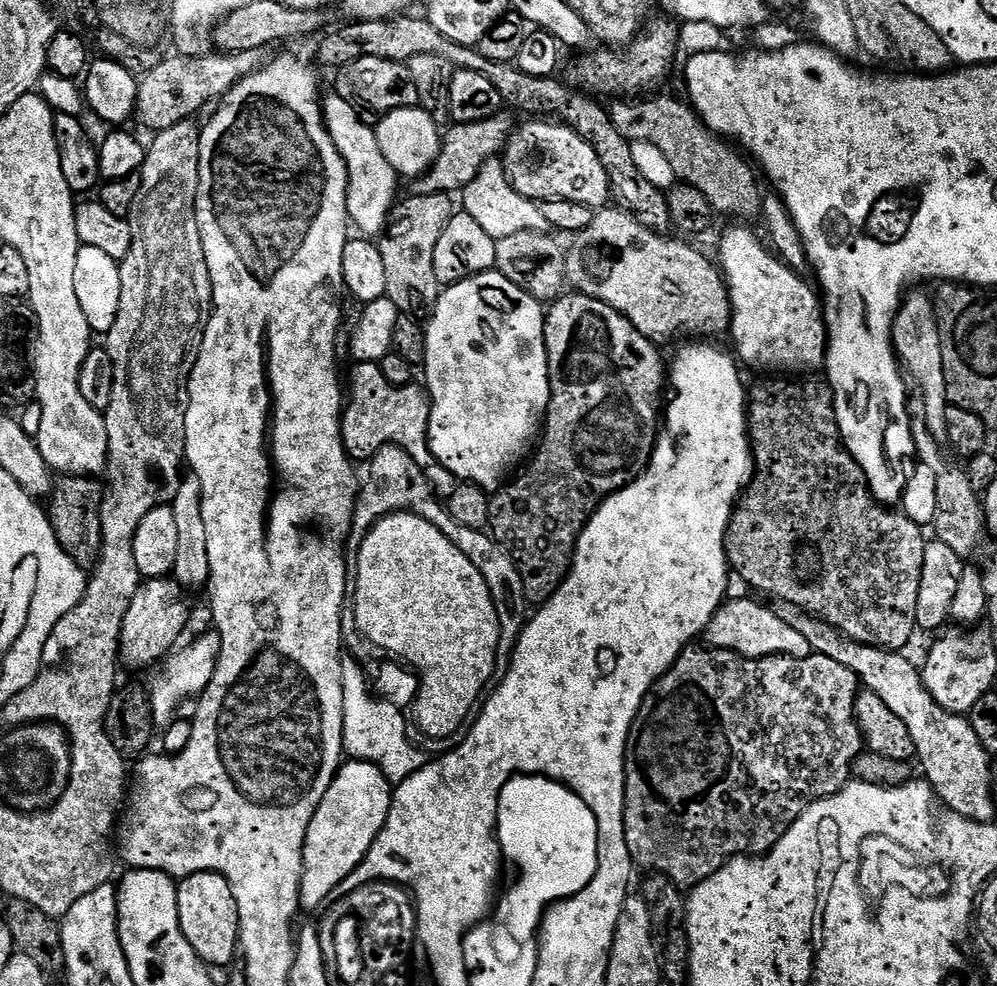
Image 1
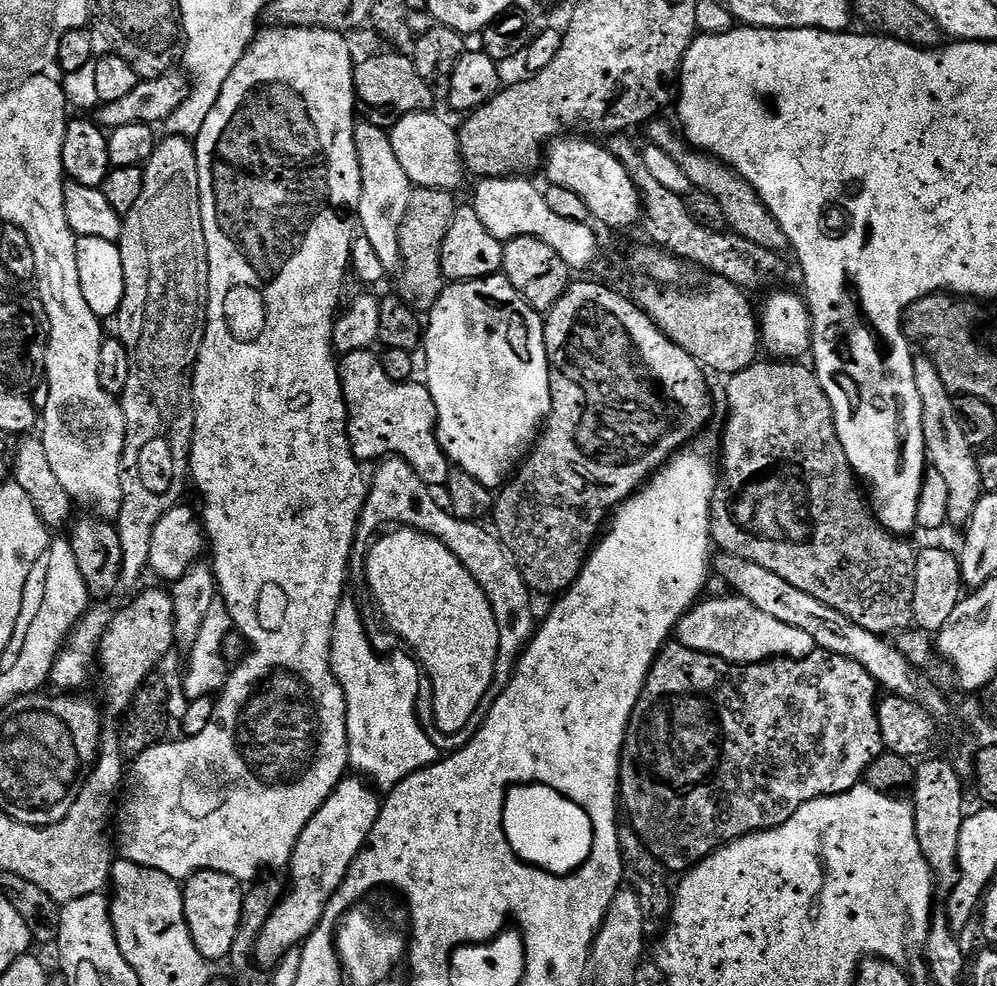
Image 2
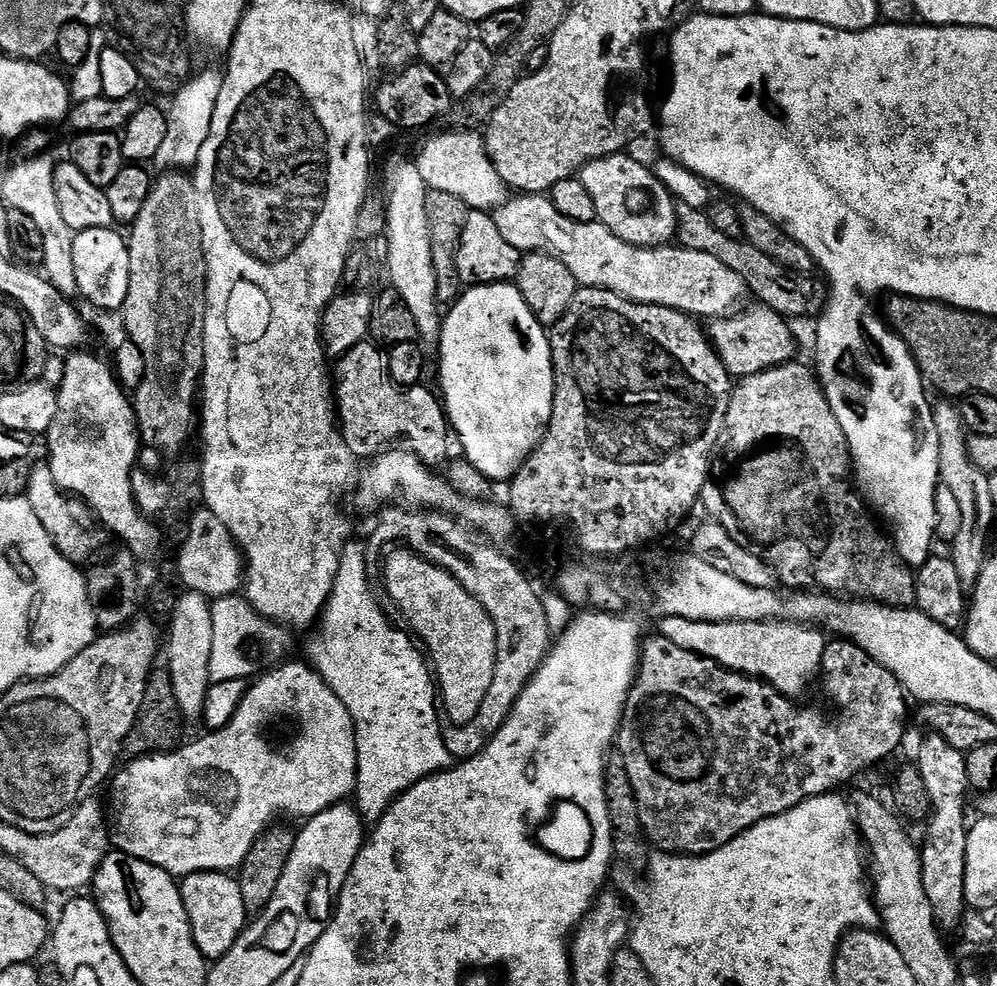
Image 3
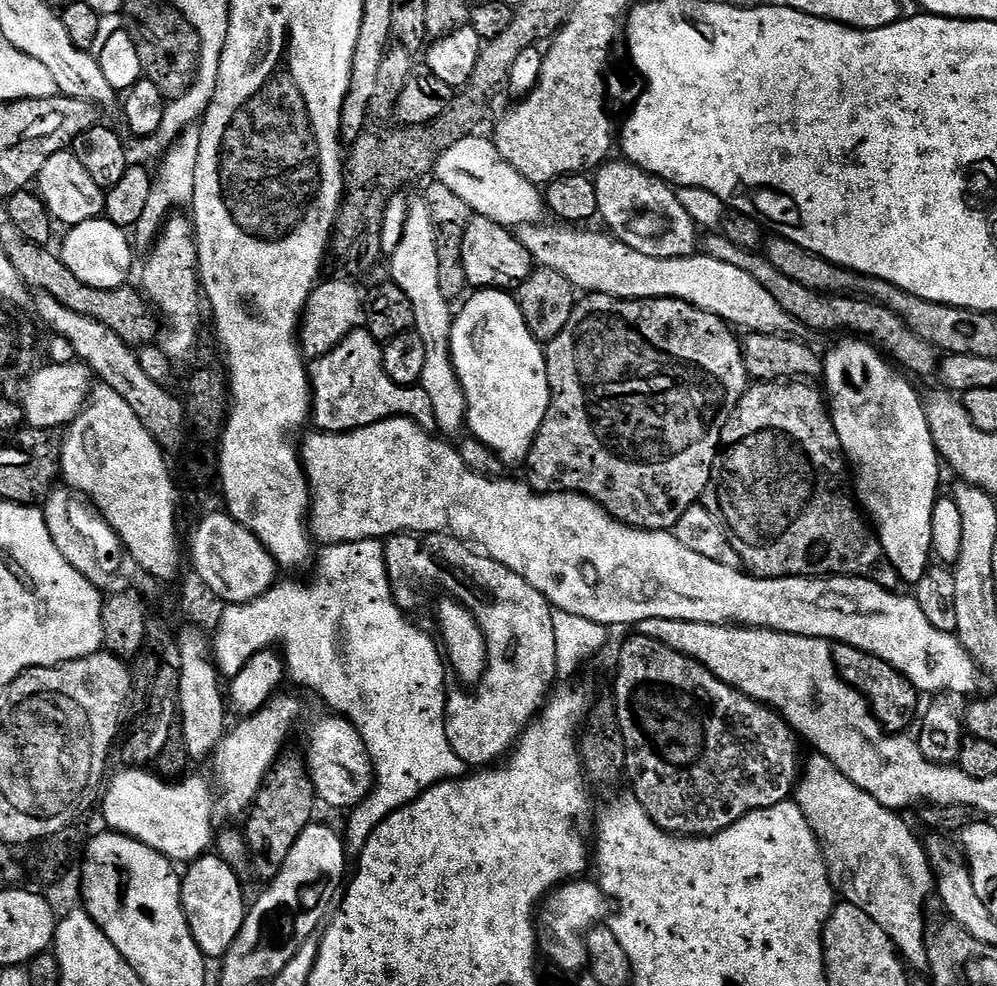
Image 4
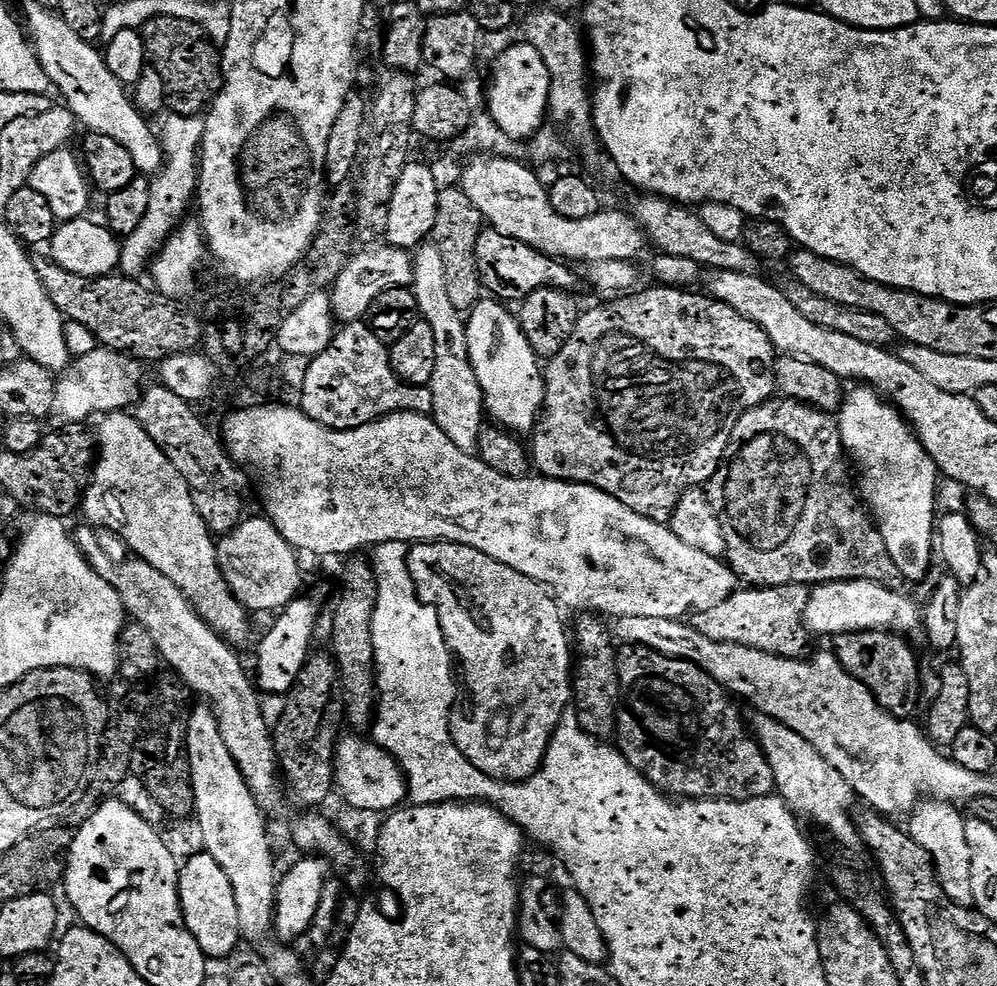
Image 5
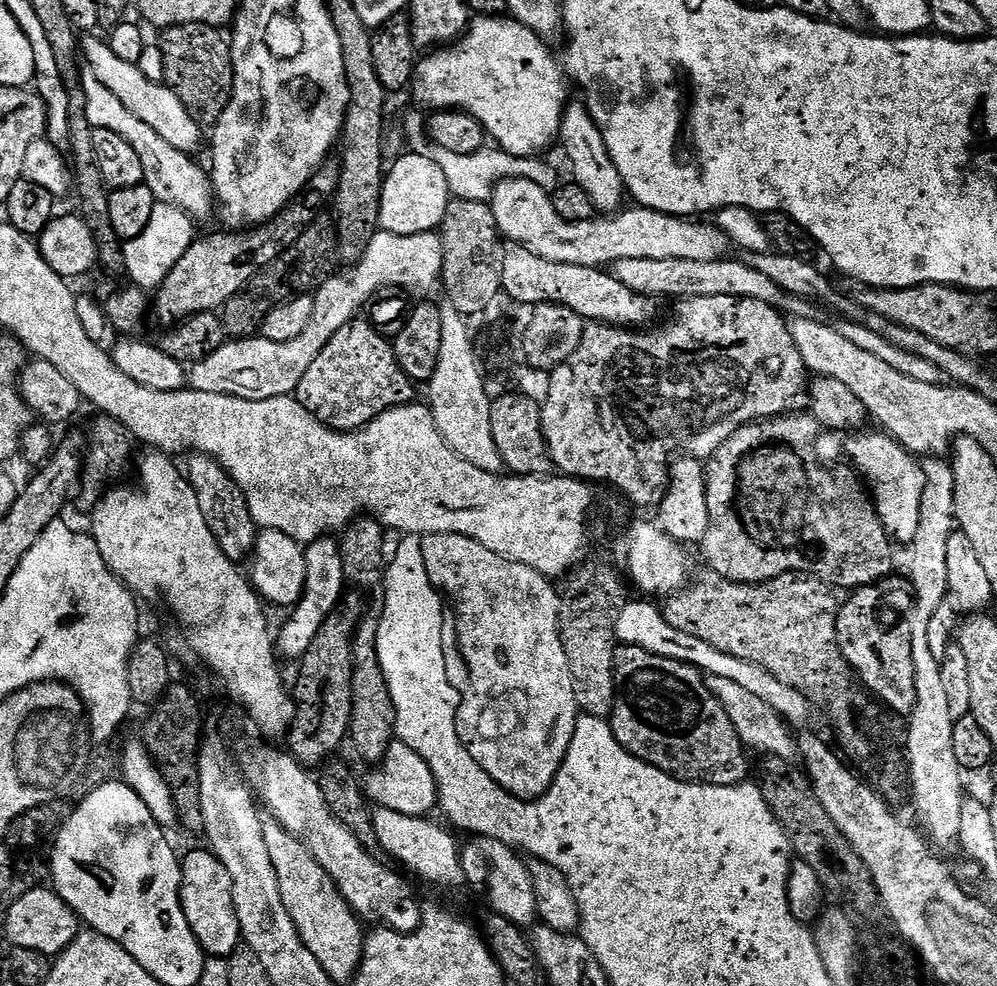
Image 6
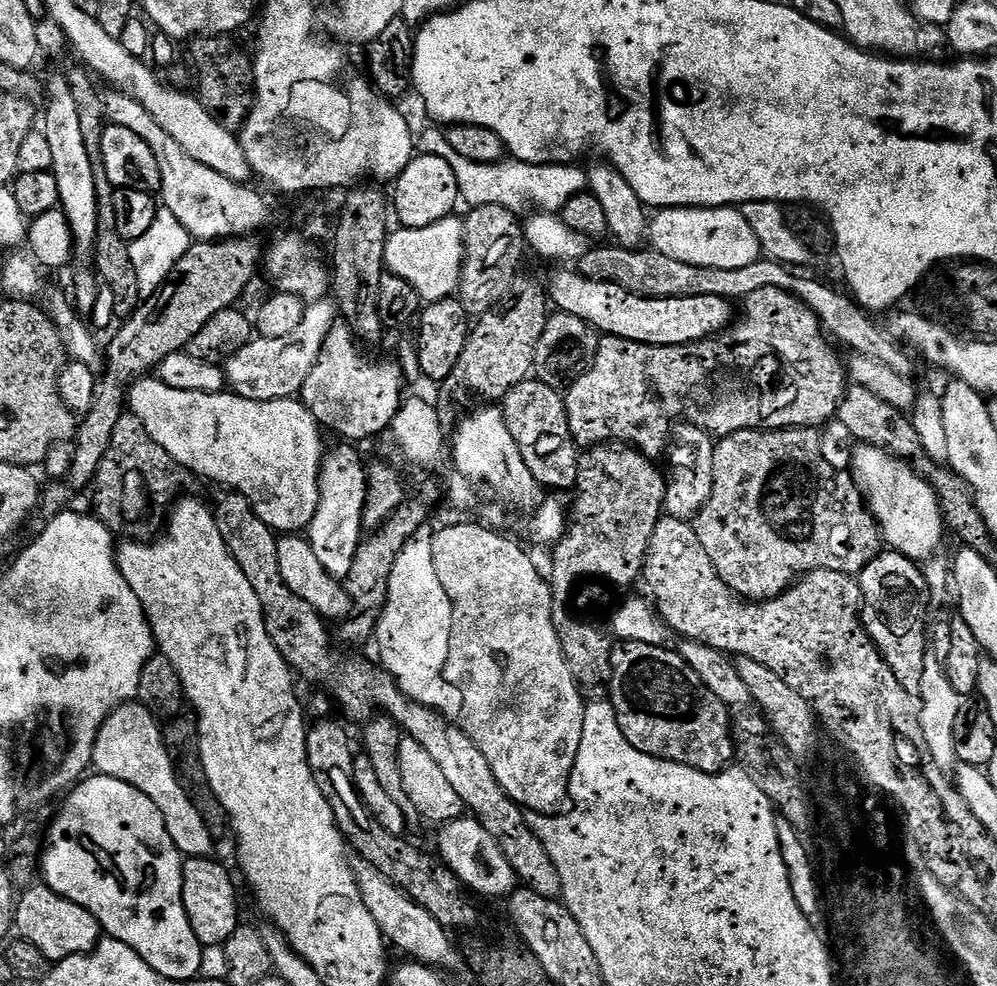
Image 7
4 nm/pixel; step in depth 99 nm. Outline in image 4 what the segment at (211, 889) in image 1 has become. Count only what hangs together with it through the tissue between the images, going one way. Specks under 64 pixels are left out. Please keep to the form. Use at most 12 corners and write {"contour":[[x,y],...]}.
{"contour":[[218,854],[180,882],[190,934],[222,958],[244,925],[241,873]]}

